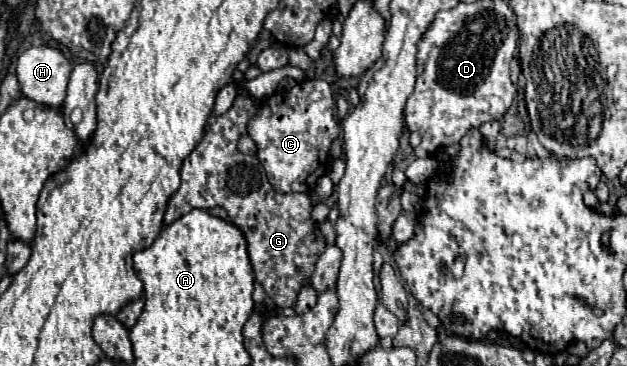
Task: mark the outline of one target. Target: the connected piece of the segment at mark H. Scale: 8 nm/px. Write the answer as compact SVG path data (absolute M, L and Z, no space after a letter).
M48 45L30 47L28 51L24 51L20 55L18 65L16 65L16 75L18 75L20 87L22 87L22 95L26 95L28 99L34 99L36 103L48 105L48 107L62 107L70 71L72 71L72 65L70 65L68 57L60 49L48 47Z

